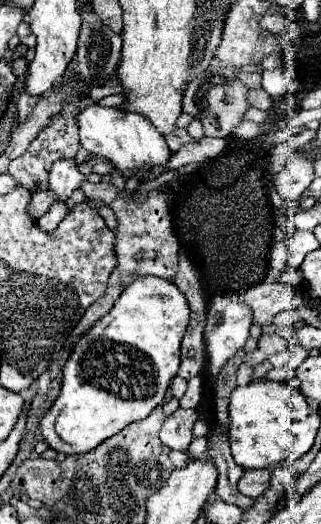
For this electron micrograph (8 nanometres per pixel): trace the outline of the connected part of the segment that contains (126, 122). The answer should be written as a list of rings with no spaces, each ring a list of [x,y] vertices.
[[[89,105],[85,107],[79,117],[79,139],[81,145],[91,151],[93,155],[109,159],[119,171],[129,173],[133,169],[141,169],[145,165],[165,167],[171,159],[171,151],[159,131],[141,115],[137,113],[121,113],[117,107],[101,107]]]

